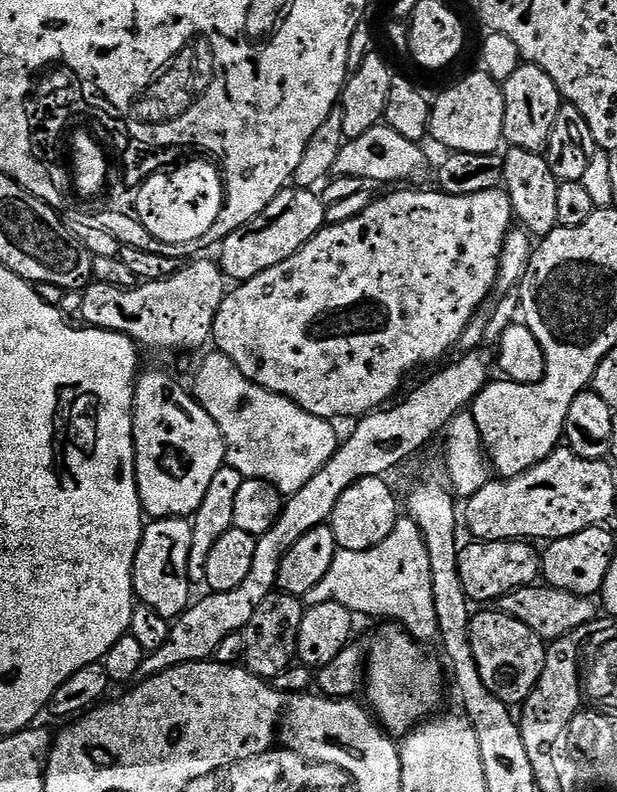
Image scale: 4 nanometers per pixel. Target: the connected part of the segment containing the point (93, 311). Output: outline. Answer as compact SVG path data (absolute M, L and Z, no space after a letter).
M197 259L195 262L197 264L192 264L189 268L181 267L179 270L172 273L165 279L160 280L150 280L147 282L137 283L135 288L119 288L118 286L110 286L109 284L102 284L99 282L92 282L83 289L82 295L84 295L84 301L81 302L80 308L84 311L84 316L89 325L93 328L104 328L108 332L117 332L123 336L129 336L130 339L136 341L137 345L143 346L144 344L148 348L161 348L164 352L192 352L195 348L200 348L204 343L211 341L214 336L214 329L216 326L216 315L218 314L220 307L224 302L226 295L226 277L224 275L223 269L220 267L219 263L215 259L212 260L200 260Z

